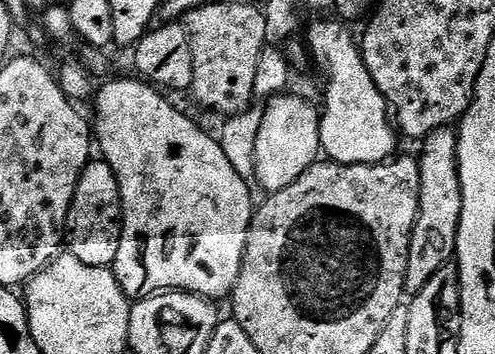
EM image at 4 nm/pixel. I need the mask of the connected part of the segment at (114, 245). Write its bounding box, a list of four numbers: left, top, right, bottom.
[66,157,124,267]

